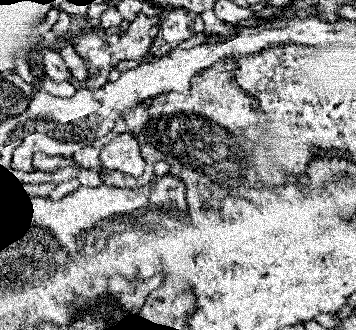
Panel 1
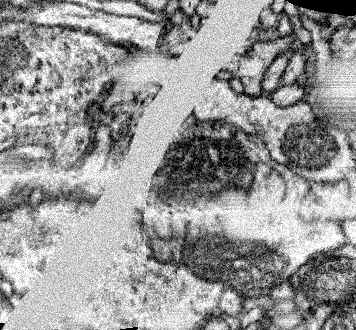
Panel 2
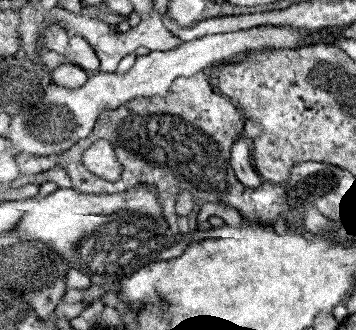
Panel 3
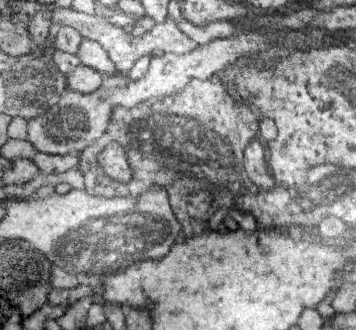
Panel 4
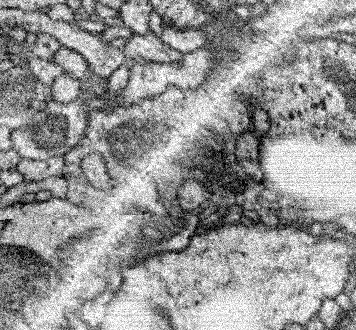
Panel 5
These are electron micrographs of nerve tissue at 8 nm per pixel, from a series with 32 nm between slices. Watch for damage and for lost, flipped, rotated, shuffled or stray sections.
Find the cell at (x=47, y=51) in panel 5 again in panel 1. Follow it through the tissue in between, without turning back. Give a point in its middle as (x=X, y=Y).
(x=57, y=70)

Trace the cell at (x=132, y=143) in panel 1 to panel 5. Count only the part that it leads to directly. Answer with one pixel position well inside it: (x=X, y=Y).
(x=94, y=168)

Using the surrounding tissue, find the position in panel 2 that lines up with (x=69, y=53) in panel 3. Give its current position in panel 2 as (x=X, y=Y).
(x=288, y=73)

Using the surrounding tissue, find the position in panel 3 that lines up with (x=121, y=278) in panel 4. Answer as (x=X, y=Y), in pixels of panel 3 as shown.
(x=135, y=280)

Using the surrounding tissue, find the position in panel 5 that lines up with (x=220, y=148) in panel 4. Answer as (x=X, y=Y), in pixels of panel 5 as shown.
(x=211, y=139)

